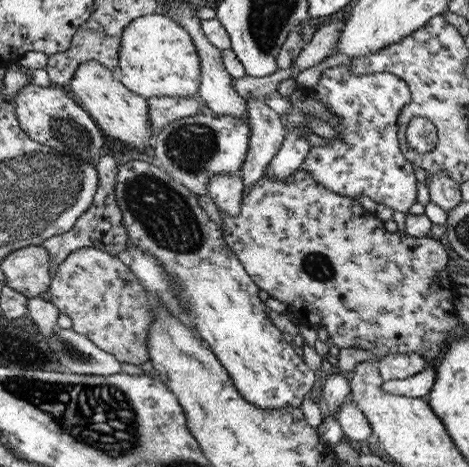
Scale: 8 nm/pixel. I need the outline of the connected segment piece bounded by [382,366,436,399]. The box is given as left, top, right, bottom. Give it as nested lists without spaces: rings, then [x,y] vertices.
[[[426,366],[424,370],[408,378],[382,382],[382,389],[394,395],[426,399],[432,390],[432,386],[434,386],[434,380],[436,380],[436,370],[434,366]]]

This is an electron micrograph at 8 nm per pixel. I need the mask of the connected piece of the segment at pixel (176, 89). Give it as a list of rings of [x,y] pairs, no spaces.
[[[154,13],[134,19],[123,30],[119,50],[121,80],[132,92],[147,100],[157,96],[188,97],[200,92],[202,60],[184,25]]]

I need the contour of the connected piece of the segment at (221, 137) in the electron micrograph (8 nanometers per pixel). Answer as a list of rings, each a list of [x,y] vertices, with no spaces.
[[[200,112],[162,127],[154,137],[150,153],[170,177],[186,185],[195,195],[207,196],[213,176],[240,174],[249,151],[251,132],[249,121],[242,117]]]

